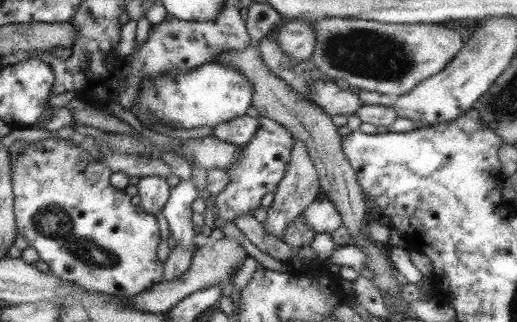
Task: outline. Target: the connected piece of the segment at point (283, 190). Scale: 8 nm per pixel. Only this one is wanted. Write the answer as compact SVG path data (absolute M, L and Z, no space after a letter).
M293 137L293 151L291 151L291 161L287 167L287 175L283 177L283 183L279 183L277 191L275 191L275 199L271 203L271 207L267 209L267 217L263 221L263 231L275 239L281 239L281 235L287 233L287 227L299 219L299 215L303 211L307 211L307 207L311 207L313 201L321 199L321 187L319 187L319 175L313 167L309 149L303 141Z

